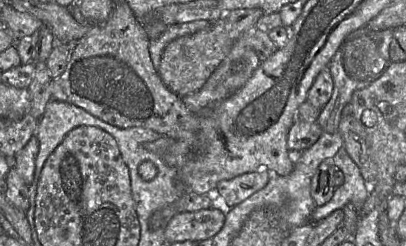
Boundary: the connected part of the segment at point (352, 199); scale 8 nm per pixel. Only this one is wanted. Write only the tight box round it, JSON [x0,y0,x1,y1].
[311,147,371,223]

